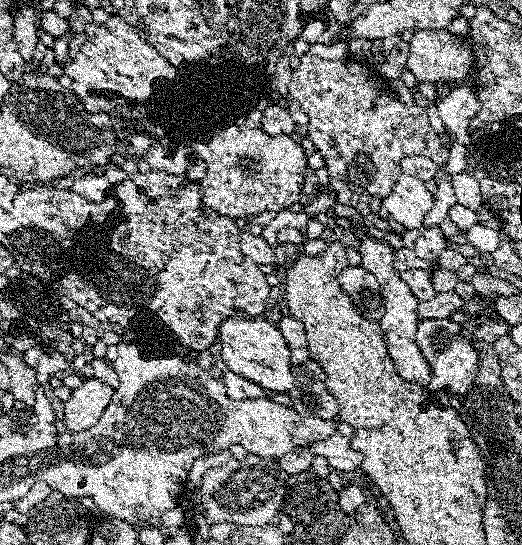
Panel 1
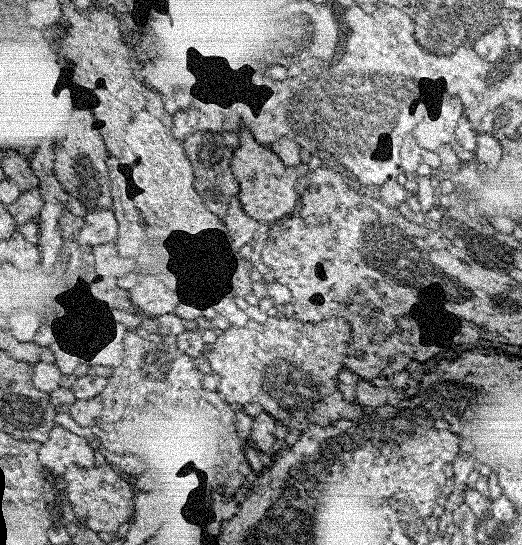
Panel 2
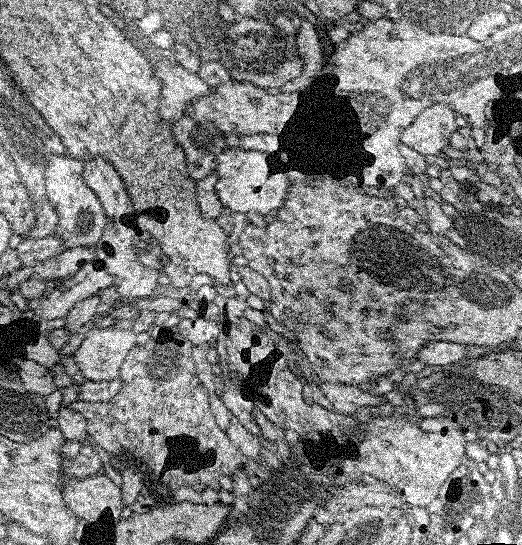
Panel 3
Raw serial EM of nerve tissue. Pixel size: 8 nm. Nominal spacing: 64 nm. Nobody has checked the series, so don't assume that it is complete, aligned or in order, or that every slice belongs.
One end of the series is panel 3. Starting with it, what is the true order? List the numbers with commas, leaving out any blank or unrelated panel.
3, 1, 2

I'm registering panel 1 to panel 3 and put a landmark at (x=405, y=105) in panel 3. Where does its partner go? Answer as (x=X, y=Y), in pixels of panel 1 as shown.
(x=111, y=426)

